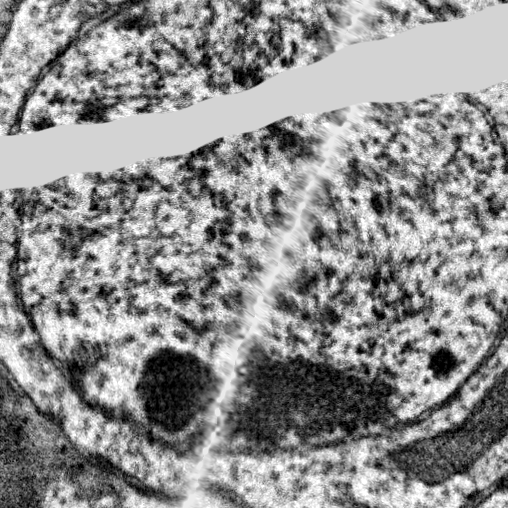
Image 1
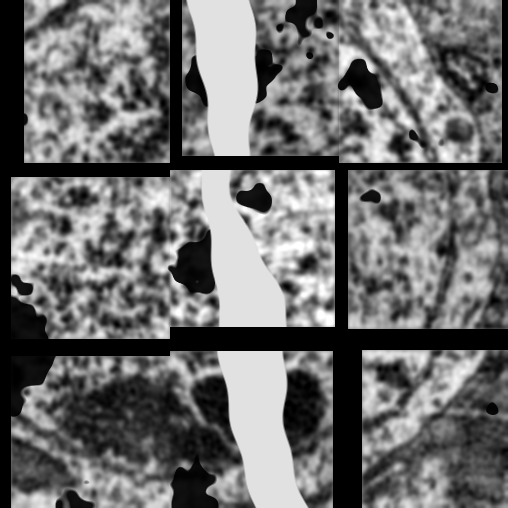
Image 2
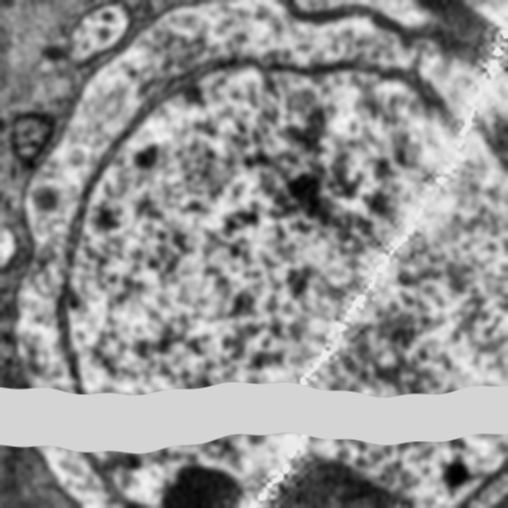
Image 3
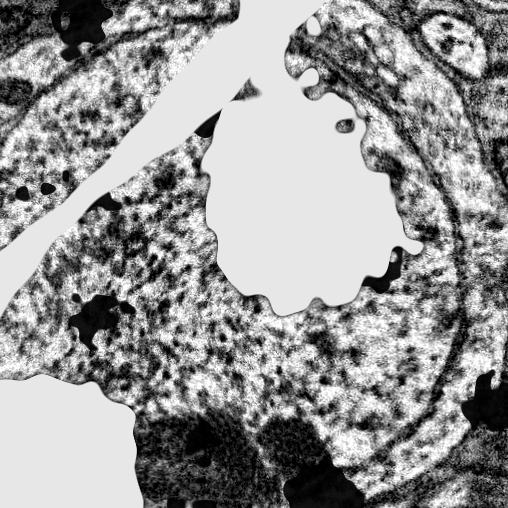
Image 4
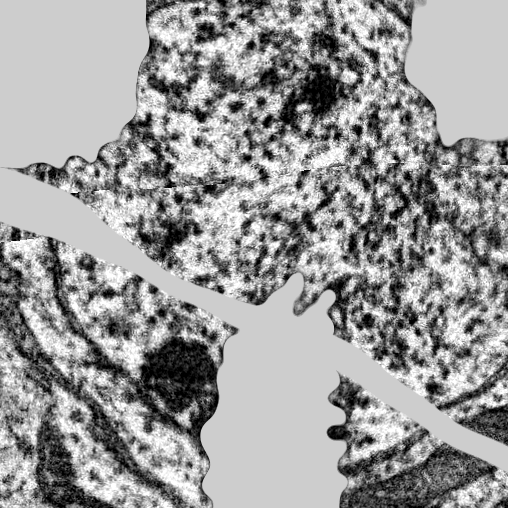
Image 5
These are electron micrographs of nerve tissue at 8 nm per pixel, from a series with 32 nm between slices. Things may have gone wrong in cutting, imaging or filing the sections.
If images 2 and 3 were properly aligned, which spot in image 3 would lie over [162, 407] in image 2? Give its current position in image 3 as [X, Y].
[295, 488]

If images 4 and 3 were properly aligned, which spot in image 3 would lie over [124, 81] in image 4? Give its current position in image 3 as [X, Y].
[396, 134]

